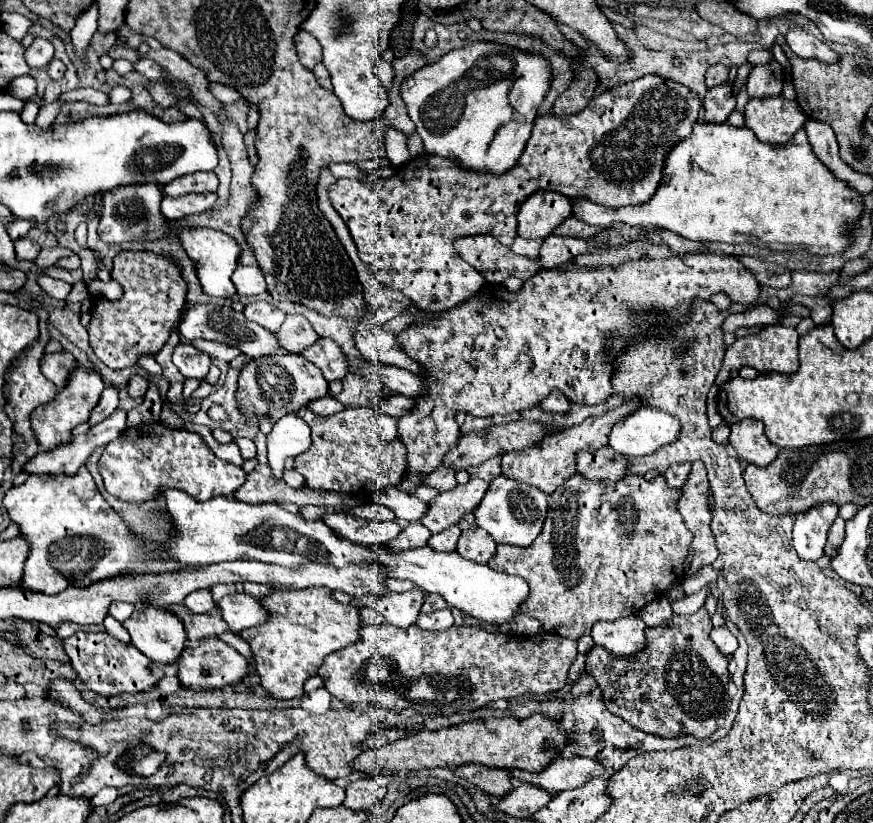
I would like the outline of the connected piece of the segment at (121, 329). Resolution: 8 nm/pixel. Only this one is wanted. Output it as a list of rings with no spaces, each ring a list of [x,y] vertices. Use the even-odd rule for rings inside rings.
[[[119,252],[111,274],[125,290],[117,302],[97,300],[89,322],[89,342],[95,356],[109,368],[137,366],[139,354],[155,354],[177,326],[185,304],[187,284],[175,264],[153,252]]]

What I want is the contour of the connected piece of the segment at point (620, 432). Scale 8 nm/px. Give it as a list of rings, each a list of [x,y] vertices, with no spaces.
[[[639,408],[613,426],[609,444],[615,452],[635,458],[653,454],[661,446],[671,444],[681,432],[679,420],[655,408]]]

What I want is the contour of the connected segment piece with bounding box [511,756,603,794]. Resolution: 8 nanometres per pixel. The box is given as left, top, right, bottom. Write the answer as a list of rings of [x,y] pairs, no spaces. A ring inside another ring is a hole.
[[[557,758],[541,772],[525,772],[525,770],[513,770],[511,778],[519,782],[527,782],[533,786],[539,786],[553,792],[573,790],[583,784],[587,784],[591,778],[599,776],[603,772],[603,766],[597,760],[591,758]]]

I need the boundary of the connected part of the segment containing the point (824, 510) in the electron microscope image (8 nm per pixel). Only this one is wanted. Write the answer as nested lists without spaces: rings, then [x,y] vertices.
[[[817,504],[805,514],[795,516],[793,546],[801,560],[819,560],[827,542],[827,530],[837,518],[835,504]]]

